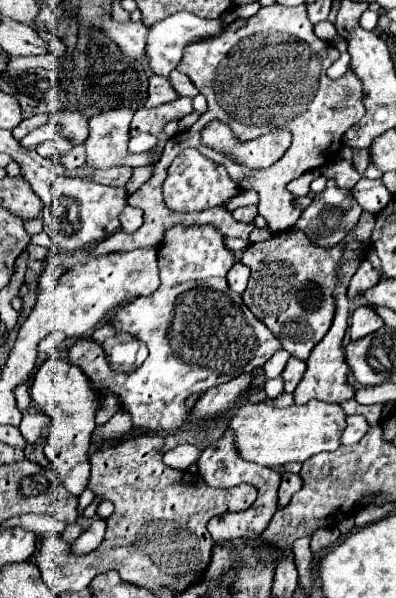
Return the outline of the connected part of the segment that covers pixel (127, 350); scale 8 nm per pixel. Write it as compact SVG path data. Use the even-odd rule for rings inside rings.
M100 325L92 333L92 339L102 343L106 357L110 361L110 367L114 371L130 373L142 365L142 361L148 357L148 349L142 341L134 339L128 333L114 333L110 325Z

